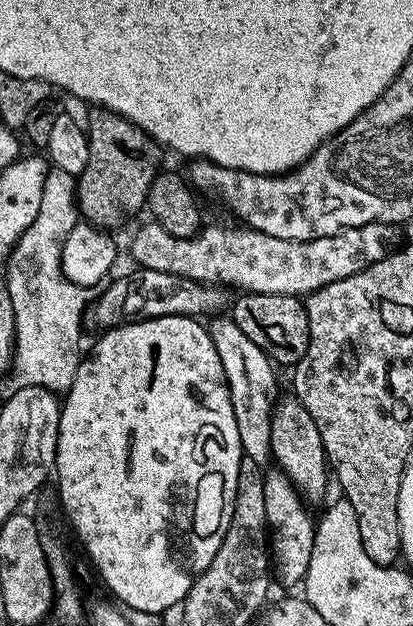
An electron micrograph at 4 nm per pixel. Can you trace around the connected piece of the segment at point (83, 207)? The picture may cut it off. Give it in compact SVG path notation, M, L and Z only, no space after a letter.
M89 107L88 145L90 162L76 181L76 207L85 221L101 230L113 230L148 202L148 191L162 170L162 146L134 121L122 118L109 108Z

